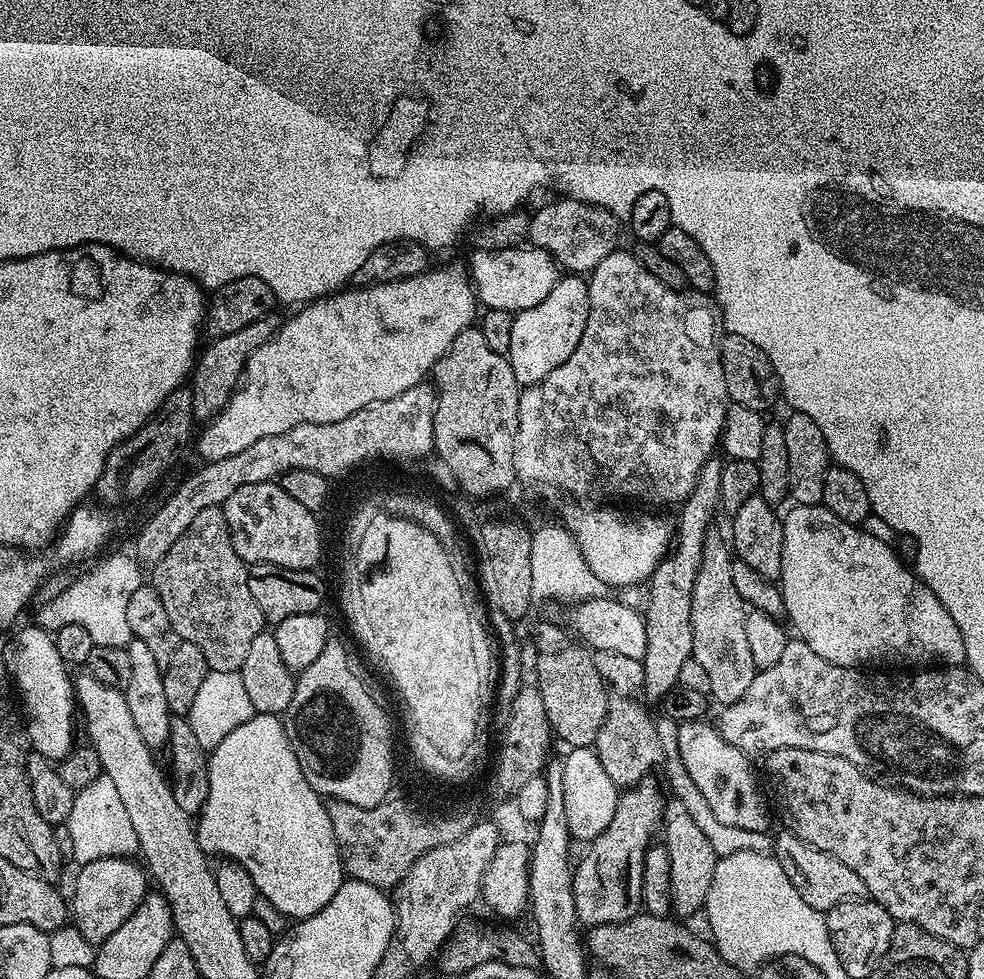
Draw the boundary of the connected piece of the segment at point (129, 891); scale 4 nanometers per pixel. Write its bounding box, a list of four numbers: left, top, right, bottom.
[70,856,149,946]

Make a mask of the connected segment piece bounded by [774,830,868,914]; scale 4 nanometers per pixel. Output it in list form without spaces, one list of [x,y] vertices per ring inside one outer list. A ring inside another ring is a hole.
[[[780,830],[776,836],[776,849],[774,849],[776,861],[786,870],[786,878],[794,882],[794,890],[802,894],[802,899],[808,905],[814,906],[814,910],[828,913],[838,902],[843,900],[858,900],[868,896],[866,886],[850,866],[838,862],[830,854],[802,842],[793,832]]]

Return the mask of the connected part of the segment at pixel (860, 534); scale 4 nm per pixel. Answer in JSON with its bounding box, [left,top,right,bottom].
[778,504,965,670]

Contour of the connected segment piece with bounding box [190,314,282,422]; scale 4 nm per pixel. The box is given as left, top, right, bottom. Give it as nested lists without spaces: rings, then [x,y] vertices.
[[[269,314],[258,318],[258,322],[252,322],[243,330],[237,330],[235,334],[226,334],[209,339],[203,345],[202,351],[194,361],[194,367],[190,373],[190,387],[192,389],[192,415],[197,421],[207,422],[213,420],[220,411],[230,402],[232,393],[236,391],[244,375],[244,365],[267,340],[271,340],[280,329],[281,317]]]

